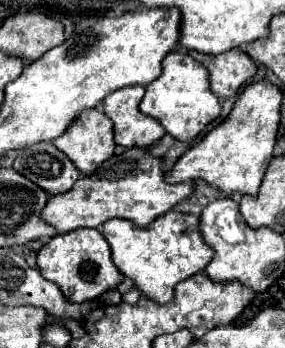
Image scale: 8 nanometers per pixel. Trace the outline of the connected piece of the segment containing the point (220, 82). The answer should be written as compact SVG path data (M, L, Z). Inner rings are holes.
M230 49L220 55L204 55L198 51L188 53L208 69L210 87L222 99L236 95L236 91L256 73L256 63L242 49Z

